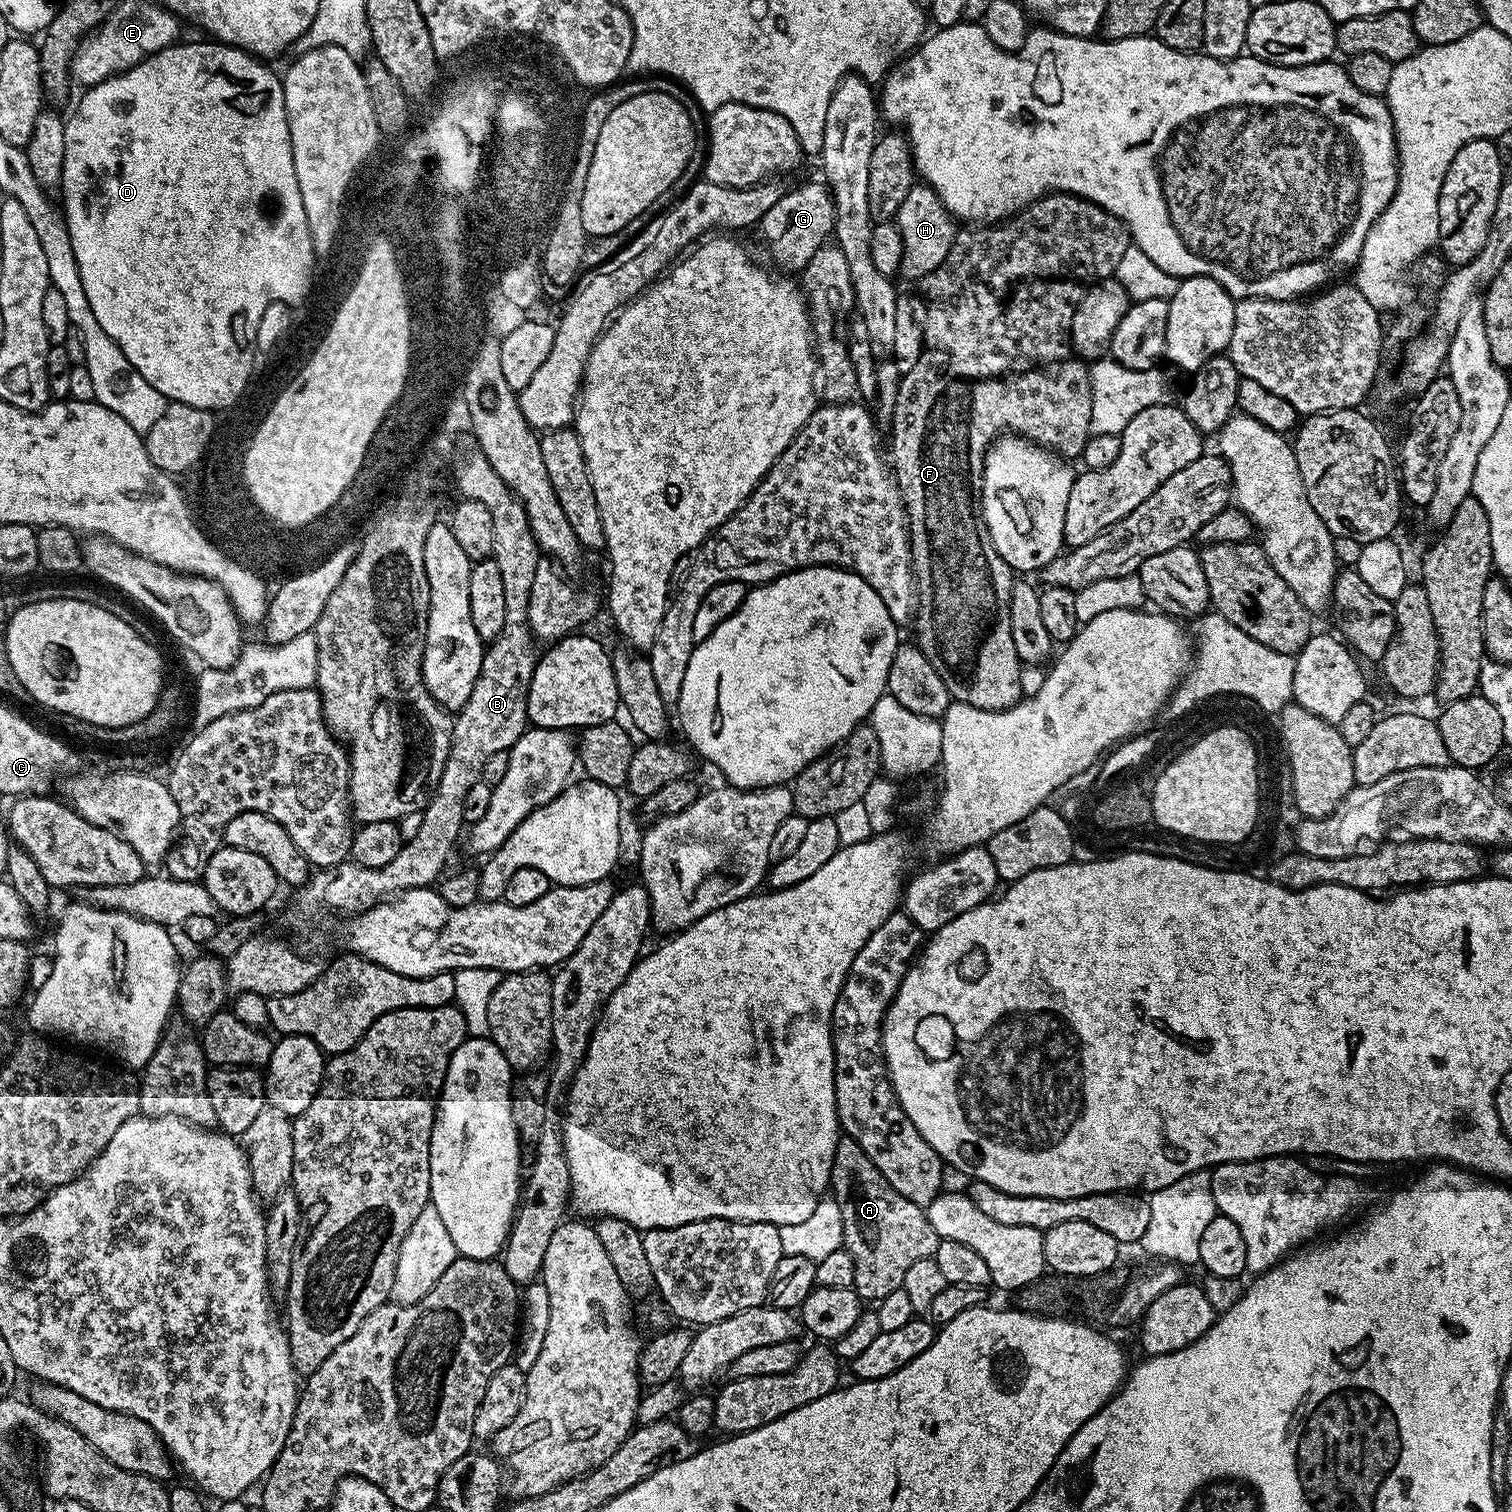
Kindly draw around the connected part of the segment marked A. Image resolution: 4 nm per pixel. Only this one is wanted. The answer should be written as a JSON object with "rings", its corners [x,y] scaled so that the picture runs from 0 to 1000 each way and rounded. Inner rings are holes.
{"rings":[[[556,751],[550,767],[549,791],[554,795],[558,812],[558,827],[565,832],[563,851],[569,860],[581,861],[598,851],[599,840],[604,835],[616,833],[622,819],[615,811],[614,802],[609,797],[602,795],[586,782],[583,774],[575,769],[573,761],[565,753]]]}

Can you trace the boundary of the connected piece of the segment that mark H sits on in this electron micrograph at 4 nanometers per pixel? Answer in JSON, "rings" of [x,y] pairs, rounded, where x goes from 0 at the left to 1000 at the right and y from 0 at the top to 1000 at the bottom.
{"rings":[[[606,120],[603,122],[602,128],[594,136],[591,144],[593,151],[596,155],[597,165],[595,182],[601,185],[610,186],[628,168],[628,163],[631,163],[634,148],[631,144],[626,139],[623,131],[614,122]]]}

